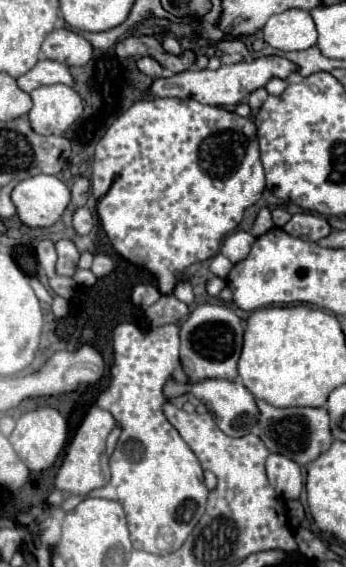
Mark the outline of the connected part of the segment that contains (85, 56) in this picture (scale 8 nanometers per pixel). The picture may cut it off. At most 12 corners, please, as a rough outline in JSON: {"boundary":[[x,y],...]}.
{"boundary":[[70,29],[42,43],[46,59],[86,65],[92,45]]}

